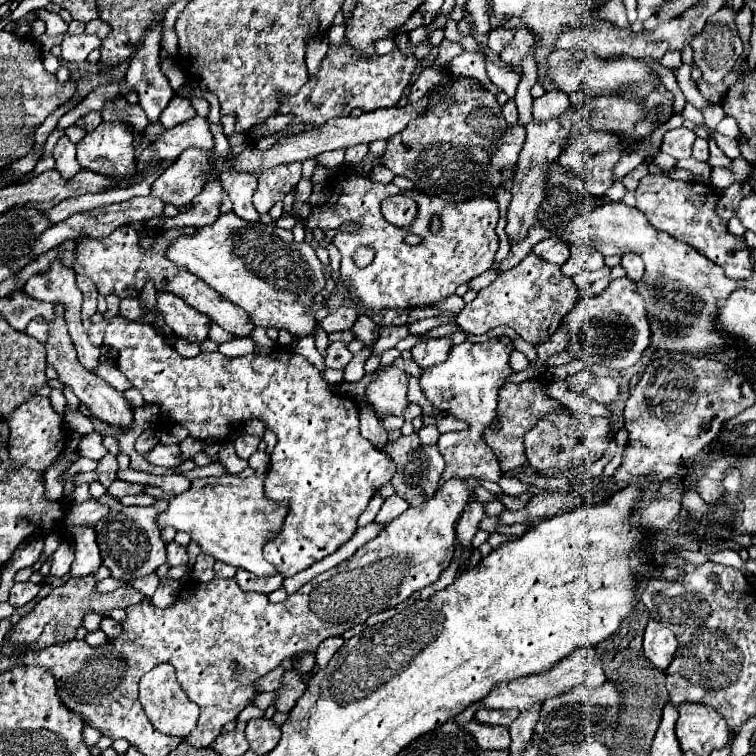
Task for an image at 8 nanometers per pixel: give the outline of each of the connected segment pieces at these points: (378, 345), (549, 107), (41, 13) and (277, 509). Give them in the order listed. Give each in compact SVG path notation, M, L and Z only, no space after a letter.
M389 325L382 326L379 333L379 338L373 345L371 355L381 355L385 350L394 348L401 339L409 334L409 331L406 325Z
M547 92L545 96L533 100L533 120L559 118L569 108L569 98L563 92Z
M45 8L36 11L38 18L46 24L45 33L49 36L57 36L67 32L68 24L65 23L60 15L48 12Z
M257 470L251 478L219 476L199 478L193 486L169 500L167 512L159 514L159 526L173 526L191 536L193 542L201 544L203 554L213 556L219 562L243 568L257 578L275 576L277 568L263 558L263 546L275 538L287 516L287 502L275 502L263 492L263 472Z

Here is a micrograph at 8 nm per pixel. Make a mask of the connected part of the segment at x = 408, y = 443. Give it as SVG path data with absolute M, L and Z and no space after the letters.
M411 434L411 436L401 436L395 442L387 442L383 446L383 450L387 450L387 454L393 458L393 462L397 464L397 472L391 480L391 484L395 486L397 494L403 496L411 506L419 506L423 504L427 498L431 498L437 488L439 488L439 478L443 474L443 456L439 454L437 446L421 446L419 436Z

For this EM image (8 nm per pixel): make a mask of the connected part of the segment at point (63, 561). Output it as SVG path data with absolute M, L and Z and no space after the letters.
M61 540L59 548L57 548L55 554L53 554L51 570L49 570L49 574L43 578L41 586L43 586L43 584L49 584L51 578L61 578L61 576L65 576L65 574L69 572L69 568L71 568L71 562L73 562L73 544L71 544L69 540Z

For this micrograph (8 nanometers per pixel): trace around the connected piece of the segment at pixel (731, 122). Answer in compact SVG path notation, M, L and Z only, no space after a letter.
M726 116L721 122L717 125L716 131L719 133L731 138L738 140L739 139L739 127L734 118Z

